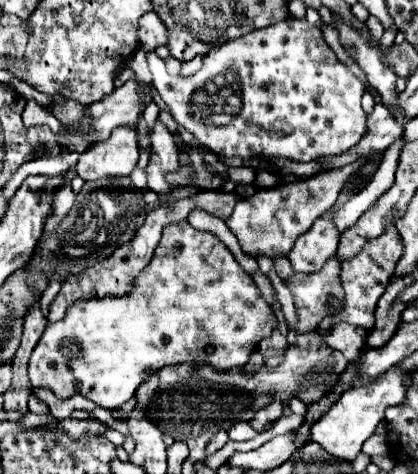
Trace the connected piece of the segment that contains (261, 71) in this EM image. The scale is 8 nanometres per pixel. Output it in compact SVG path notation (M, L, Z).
M289 16L277 24L215 46L203 58L201 70L191 78L169 76L164 60L154 51L147 53L147 64L153 74L153 84L167 102L175 122L225 158L283 158L311 162L347 152L361 140L366 129L367 114L361 108L355 108L358 107L355 104L361 104L363 84L337 60L321 30L305 18Z

